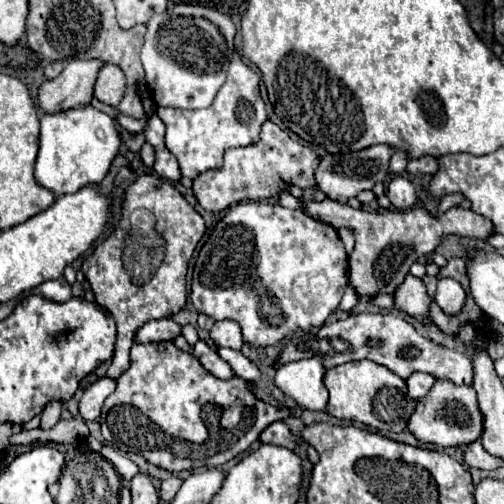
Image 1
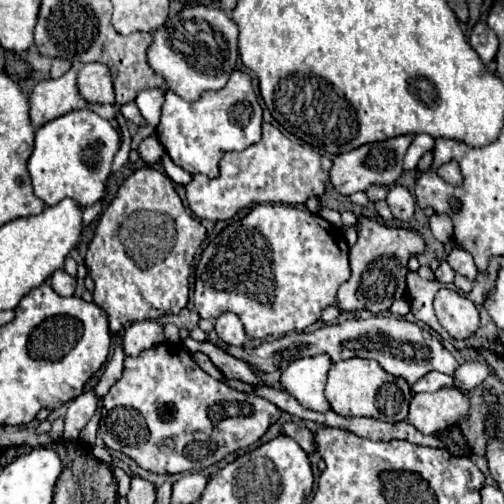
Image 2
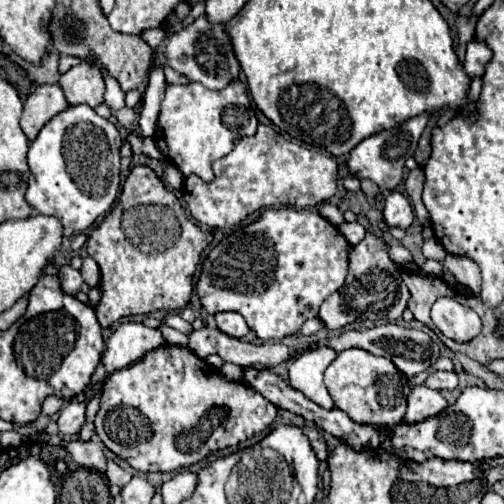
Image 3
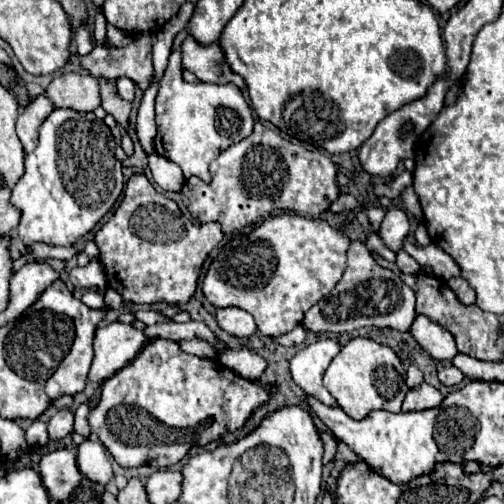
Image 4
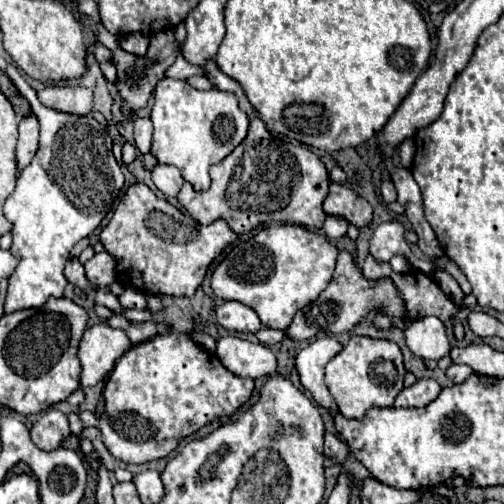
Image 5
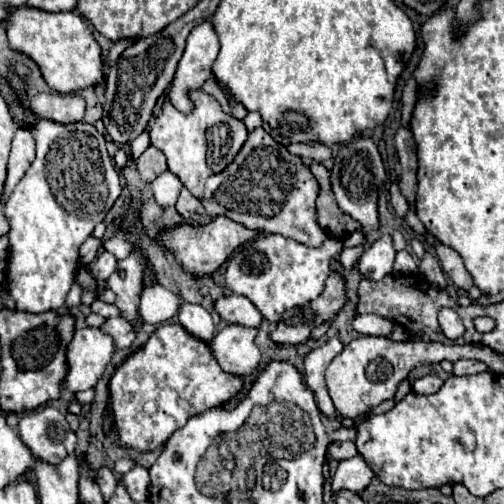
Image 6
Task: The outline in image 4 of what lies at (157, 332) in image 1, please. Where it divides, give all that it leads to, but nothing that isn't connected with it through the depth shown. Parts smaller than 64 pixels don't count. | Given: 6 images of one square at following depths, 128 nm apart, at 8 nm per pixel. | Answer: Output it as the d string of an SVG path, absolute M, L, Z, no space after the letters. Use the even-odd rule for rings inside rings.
M112 322L96 330L94 338L94 360L88 374L88 380L102 384L112 374L116 374L124 364L132 362L140 348L148 342L142 330L132 324ZM182 340L180 342L180 348L184 350L184 352L188 352L188 354L194 354L194 356L204 356L204 358L214 358L214 356L218 356L216 354L216 350L208 344L208 342L204 342L204 340Z

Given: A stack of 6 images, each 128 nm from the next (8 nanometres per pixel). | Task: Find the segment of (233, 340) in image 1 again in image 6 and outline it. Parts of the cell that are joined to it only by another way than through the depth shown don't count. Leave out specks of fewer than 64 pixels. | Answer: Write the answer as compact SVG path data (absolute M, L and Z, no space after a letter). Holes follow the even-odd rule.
M238 294L218 298L214 308L216 308L218 316L228 324L258 328L260 322L262 322L262 314L258 312L258 308L248 298L238 296Z

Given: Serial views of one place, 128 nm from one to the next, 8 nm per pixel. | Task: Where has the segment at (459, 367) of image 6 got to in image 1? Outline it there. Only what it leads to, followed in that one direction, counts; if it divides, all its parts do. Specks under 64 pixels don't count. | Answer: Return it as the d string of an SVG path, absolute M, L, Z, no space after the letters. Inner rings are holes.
M412 372L412 376L406 380L408 396L410 398L422 398L428 394L432 384L434 384L434 376L424 374L424 372Z

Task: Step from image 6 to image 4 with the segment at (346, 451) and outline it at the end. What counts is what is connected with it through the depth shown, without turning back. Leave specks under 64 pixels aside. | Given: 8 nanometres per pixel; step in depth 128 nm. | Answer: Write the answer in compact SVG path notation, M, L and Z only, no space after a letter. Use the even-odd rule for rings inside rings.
M320 432L320 440L322 440L322 444L324 444L322 462L328 464L328 462L334 458L334 454L336 454L336 440L334 440L328 432Z

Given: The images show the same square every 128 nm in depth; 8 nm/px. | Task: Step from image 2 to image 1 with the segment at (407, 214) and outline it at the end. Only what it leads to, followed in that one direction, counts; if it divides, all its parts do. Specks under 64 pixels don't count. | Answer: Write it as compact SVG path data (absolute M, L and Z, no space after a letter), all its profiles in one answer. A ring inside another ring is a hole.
M402 176L392 178L392 182L388 184L388 190L386 190L386 196L390 198L394 208L398 208L398 210L408 210L408 208L412 208L416 204L414 186L412 186L410 180L406 180Z

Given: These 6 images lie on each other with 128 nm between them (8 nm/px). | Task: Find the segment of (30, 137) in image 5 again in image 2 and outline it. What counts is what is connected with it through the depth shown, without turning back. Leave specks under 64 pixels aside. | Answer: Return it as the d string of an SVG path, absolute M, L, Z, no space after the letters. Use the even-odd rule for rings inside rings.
M72 66L62 78L42 80L40 84L34 86L30 96L30 118L36 128L58 116L68 114L70 110L82 108L88 108L106 120L116 118L118 110L114 104L90 104L80 96L76 88L76 76L78 68Z

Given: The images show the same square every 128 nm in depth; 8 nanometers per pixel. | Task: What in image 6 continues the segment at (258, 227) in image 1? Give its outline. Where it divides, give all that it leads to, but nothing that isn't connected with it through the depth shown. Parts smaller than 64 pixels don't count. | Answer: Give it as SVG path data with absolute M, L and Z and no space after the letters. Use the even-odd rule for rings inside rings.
M260 234L228 258L224 282L234 294L246 296L266 320L278 322L282 312L320 296L330 274L330 260L341 250L342 242L336 238L327 238L320 248L308 248L280 234Z

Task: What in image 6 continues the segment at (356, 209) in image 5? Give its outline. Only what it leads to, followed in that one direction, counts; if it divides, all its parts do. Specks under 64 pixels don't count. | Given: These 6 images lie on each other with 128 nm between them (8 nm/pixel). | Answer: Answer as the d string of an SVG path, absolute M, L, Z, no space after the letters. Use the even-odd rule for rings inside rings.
M312 164L310 170L322 186L318 202L316 202L318 204L318 224L326 230L328 236L344 240L350 232L358 230L360 224L356 224L356 220L352 220L348 214L340 212L340 208L336 204L336 198L332 196L332 184L328 180L330 170L324 164Z

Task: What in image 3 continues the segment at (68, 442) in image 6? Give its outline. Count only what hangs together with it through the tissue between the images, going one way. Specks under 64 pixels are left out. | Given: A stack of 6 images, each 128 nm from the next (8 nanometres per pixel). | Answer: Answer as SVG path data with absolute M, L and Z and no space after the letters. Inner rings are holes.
M68 402L60 410L58 428L62 434L78 434L86 420L86 402Z

